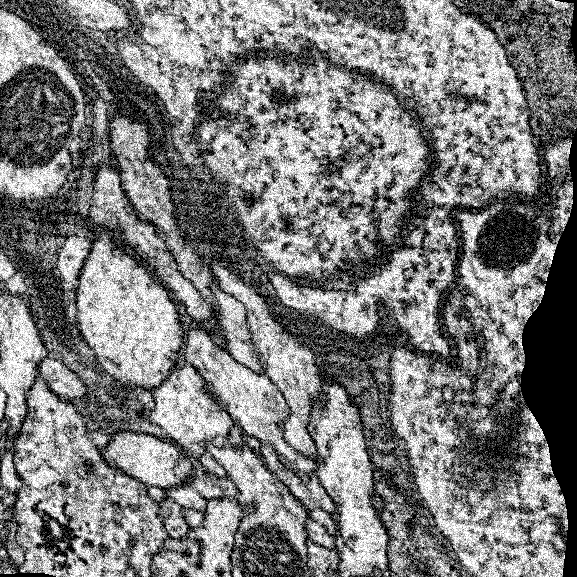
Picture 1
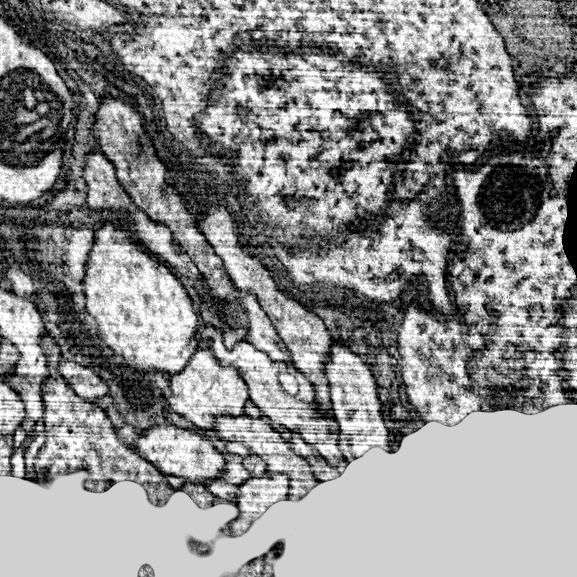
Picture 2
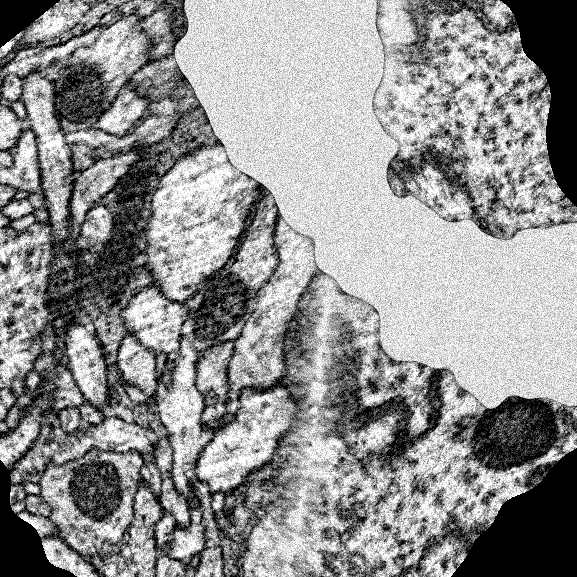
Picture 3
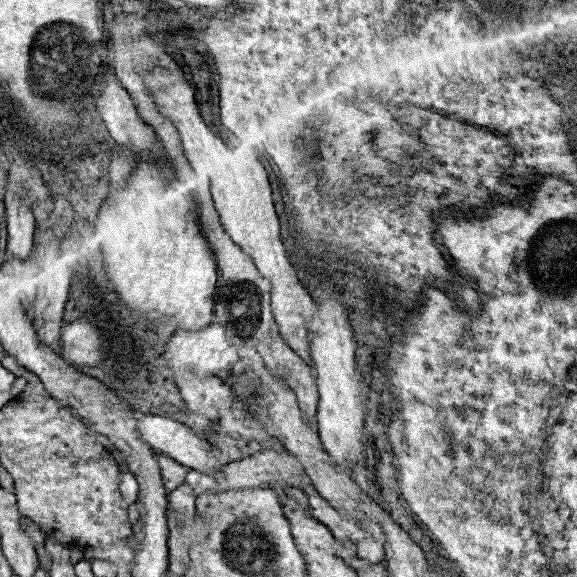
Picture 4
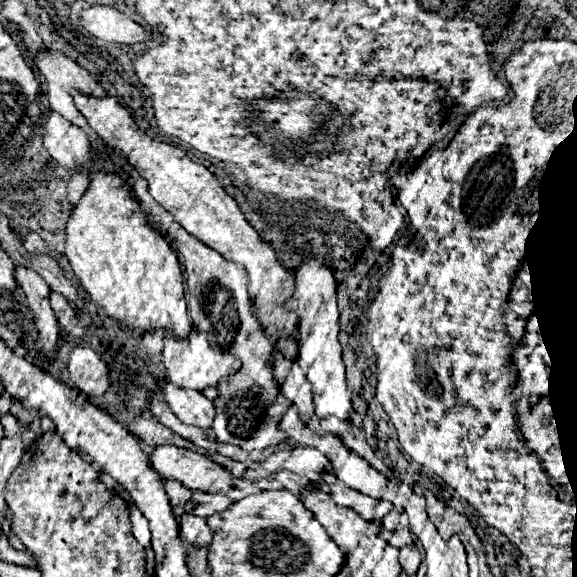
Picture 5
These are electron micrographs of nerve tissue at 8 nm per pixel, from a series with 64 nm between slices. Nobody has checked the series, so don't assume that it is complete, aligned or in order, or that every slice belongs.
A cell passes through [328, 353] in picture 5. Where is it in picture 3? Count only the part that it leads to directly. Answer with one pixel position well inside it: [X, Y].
[236, 449]

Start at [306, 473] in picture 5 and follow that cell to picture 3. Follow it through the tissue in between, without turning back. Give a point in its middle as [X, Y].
[57, 445]

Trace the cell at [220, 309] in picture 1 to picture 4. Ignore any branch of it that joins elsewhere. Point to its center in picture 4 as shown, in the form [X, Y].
[293, 372]

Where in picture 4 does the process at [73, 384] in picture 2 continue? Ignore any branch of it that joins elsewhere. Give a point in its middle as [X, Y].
[81, 346]

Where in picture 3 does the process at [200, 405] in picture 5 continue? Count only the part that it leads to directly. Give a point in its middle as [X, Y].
[136, 366]

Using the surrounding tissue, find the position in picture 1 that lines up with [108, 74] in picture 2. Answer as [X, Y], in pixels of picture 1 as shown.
[119, 78]

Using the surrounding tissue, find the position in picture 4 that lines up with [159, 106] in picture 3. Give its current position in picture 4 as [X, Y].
[41, 210]

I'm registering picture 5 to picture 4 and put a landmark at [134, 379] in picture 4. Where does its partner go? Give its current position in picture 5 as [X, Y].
[136, 407]

